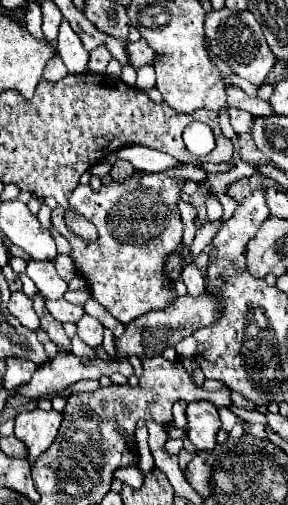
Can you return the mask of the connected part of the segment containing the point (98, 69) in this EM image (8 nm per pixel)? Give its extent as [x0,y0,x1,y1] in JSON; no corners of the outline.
[87,45,111,75]

